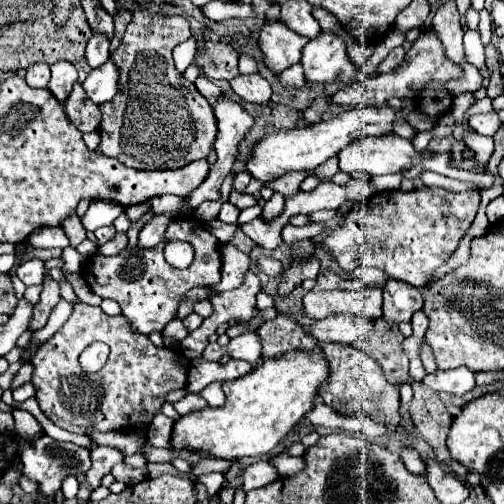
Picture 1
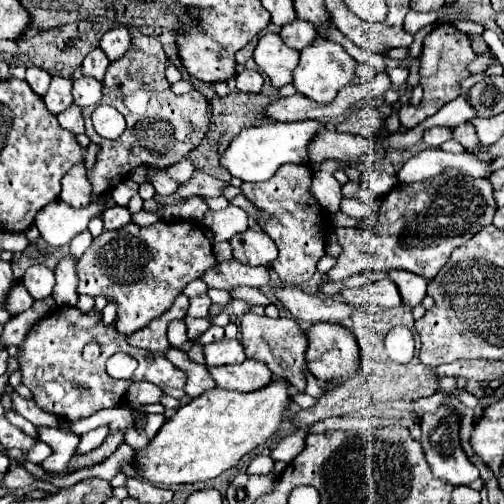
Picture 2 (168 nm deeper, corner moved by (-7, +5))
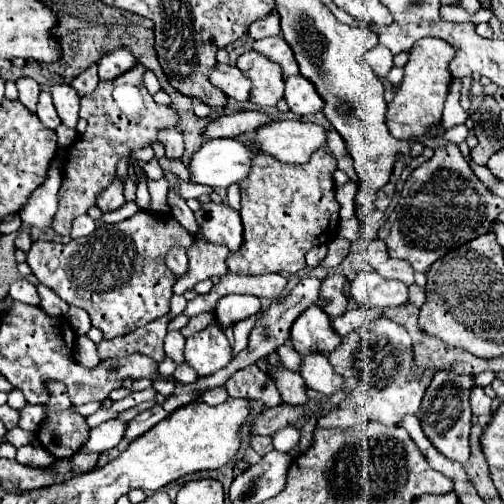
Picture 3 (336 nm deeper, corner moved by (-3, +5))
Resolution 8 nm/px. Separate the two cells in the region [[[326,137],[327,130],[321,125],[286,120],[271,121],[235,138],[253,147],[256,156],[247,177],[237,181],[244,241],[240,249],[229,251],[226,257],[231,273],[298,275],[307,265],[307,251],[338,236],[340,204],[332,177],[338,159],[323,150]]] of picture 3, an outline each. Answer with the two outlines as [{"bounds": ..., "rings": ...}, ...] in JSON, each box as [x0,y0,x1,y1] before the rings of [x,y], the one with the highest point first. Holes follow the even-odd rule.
[{"bounds":[235,120,327,164],"rings":[[[286,120],[271,121],[254,129],[251,134],[243,133],[235,139],[245,146],[253,147],[256,154],[273,157],[281,164],[303,164],[310,160],[310,157],[317,149],[323,150],[327,147],[327,130],[321,125],[315,125],[306,121]]]},{"bounds":[226,149,340,275],"rings":[[[320,149],[303,164],[281,164],[273,157],[256,154],[247,177],[237,181],[244,241],[240,249],[229,251],[226,257],[231,273],[298,275],[307,265],[307,251],[315,245],[330,243],[338,236],[340,204],[332,177],[337,160]]]}]

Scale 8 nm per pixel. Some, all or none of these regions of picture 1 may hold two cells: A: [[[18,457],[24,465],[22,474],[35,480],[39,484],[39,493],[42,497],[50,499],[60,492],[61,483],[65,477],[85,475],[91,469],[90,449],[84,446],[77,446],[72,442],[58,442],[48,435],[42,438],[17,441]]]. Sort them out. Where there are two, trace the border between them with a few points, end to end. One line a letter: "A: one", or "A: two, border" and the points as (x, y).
A: one

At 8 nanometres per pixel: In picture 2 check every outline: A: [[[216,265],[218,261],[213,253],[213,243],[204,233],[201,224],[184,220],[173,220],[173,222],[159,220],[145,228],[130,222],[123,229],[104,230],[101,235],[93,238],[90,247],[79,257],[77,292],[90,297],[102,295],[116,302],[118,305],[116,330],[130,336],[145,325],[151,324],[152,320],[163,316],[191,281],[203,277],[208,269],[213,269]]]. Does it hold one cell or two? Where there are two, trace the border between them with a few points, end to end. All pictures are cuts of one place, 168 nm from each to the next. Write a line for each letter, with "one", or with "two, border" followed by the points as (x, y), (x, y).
A: one

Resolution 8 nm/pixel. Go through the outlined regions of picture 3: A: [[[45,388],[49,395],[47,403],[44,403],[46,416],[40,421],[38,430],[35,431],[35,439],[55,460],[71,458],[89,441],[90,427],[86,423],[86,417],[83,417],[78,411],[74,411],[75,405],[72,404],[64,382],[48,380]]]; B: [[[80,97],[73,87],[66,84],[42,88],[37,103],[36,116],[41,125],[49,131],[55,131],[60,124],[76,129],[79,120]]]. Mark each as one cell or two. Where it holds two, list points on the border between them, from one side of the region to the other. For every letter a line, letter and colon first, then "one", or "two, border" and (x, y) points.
A: one
B: two, border (48, 89), (55, 113), (61, 123)

